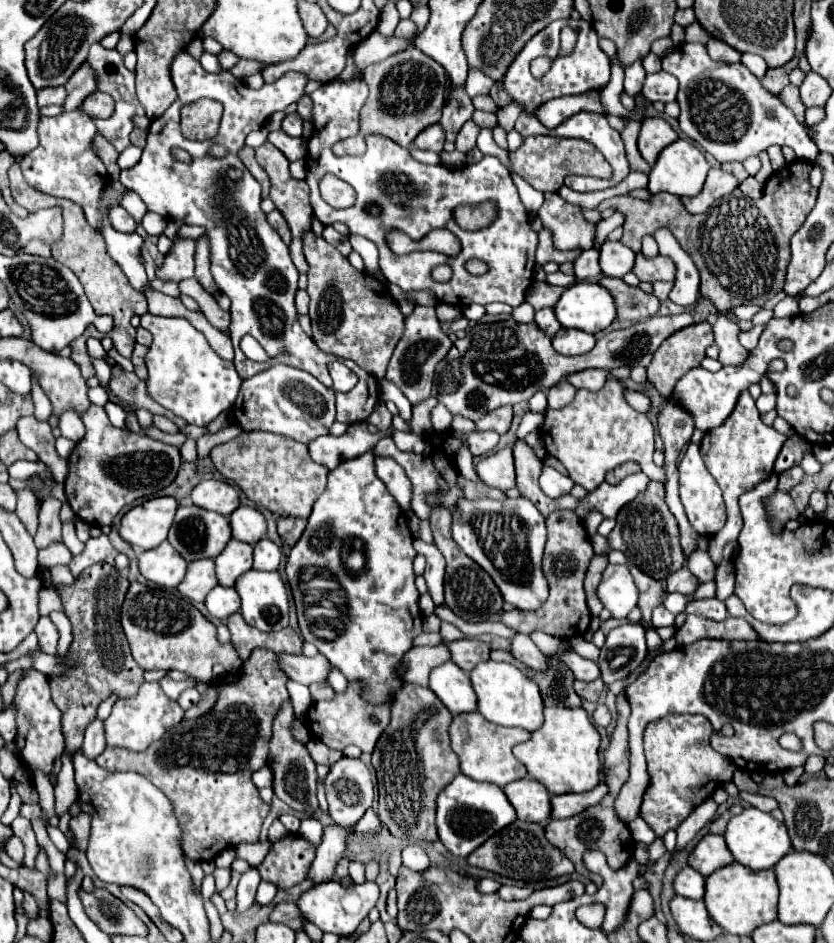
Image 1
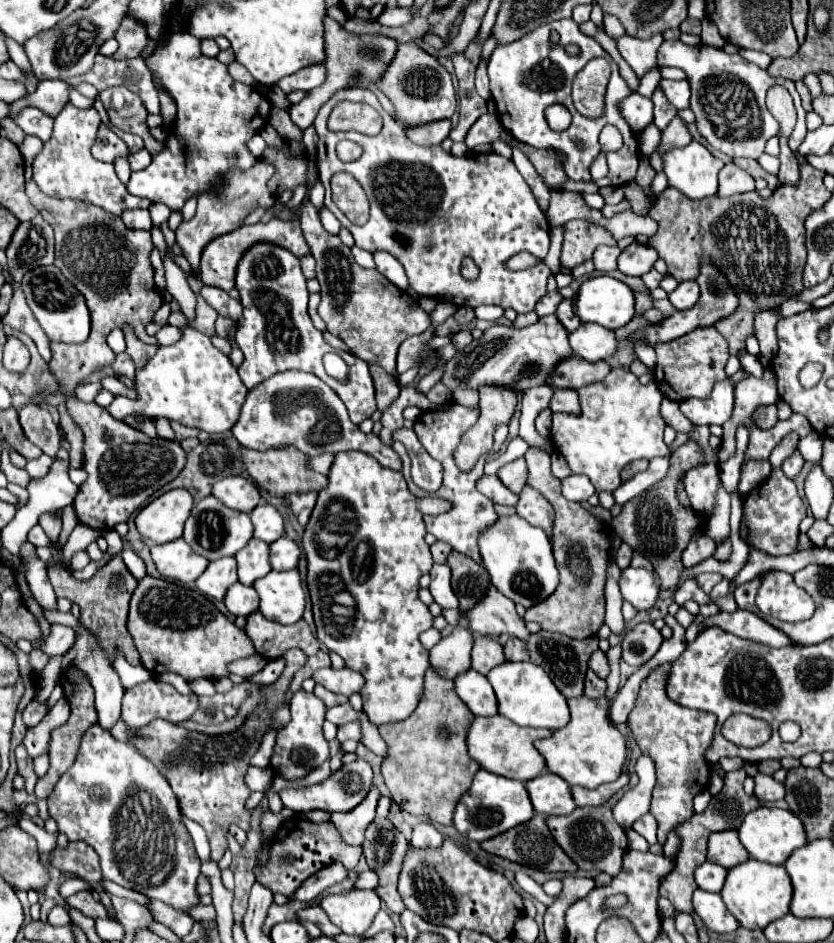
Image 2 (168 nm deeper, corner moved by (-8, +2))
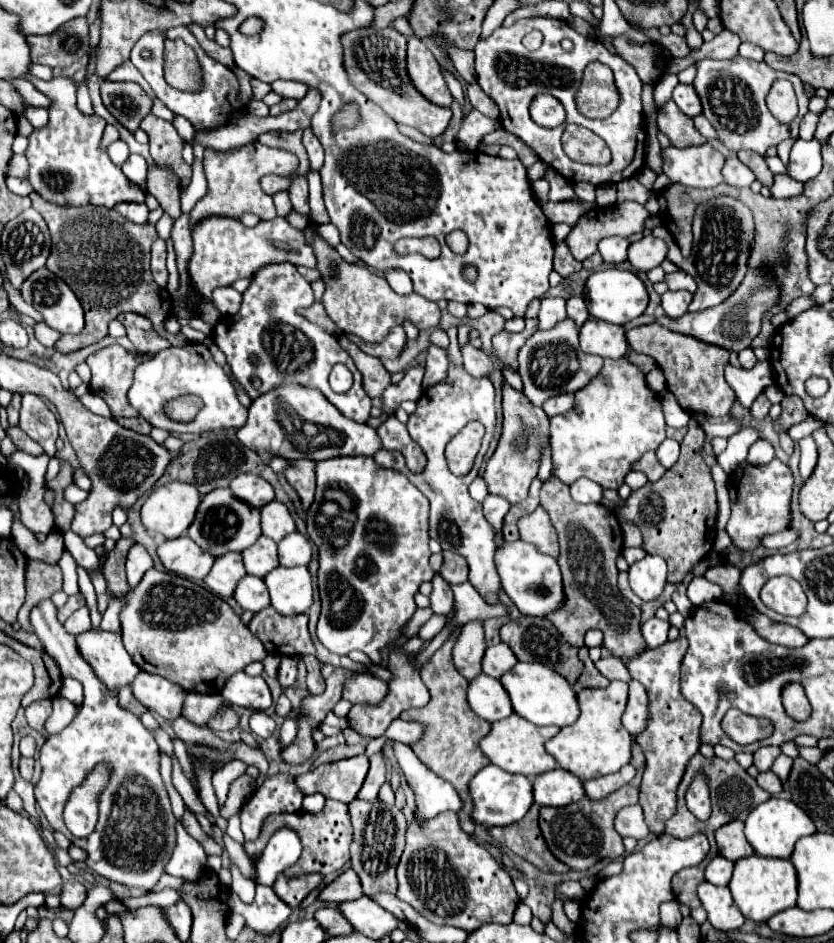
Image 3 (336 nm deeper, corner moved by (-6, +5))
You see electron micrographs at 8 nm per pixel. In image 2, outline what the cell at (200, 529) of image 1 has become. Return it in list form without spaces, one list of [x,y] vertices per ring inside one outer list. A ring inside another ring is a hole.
[[[208,496],[208,498],[194,504],[190,518],[186,520],[182,538],[194,552],[198,552],[206,560],[218,560],[224,556],[234,556],[238,550],[244,548],[244,544],[250,542],[252,522],[250,522],[248,514],[238,512],[238,510],[230,510],[214,496]]]

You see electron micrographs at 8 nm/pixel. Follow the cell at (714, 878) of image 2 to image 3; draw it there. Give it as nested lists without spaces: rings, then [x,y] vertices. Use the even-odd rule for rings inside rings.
[[[718,855],[708,863],[706,879],[714,885],[728,885],[732,879],[732,869],[734,869],[734,861]]]

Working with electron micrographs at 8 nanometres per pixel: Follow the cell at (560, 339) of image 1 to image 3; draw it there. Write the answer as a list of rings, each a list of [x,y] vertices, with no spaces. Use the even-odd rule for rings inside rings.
[[[588,319],[580,327],[580,347],[584,353],[620,359],[628,351],[626,331],[620,325],[604,323],[600,319]]]

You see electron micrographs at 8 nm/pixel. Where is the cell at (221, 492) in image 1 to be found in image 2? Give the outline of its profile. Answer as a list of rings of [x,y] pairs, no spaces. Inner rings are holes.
[[[228,476],[218,480],[218,484],[212,486],[212,496],[218,496],[224,506],[240,512],[252,512],[262,498],[256,484],[242,476]]]

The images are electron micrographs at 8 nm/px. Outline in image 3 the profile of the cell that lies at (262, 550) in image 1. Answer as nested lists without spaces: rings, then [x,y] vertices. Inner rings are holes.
[[[292,533],[278,543],[278,555],[284,567],[308,565],[312,561],[312,543],[302,533]]]

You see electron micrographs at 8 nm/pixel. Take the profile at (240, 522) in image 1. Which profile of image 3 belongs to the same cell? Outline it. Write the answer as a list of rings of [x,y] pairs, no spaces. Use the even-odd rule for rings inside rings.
[[[270,501],[262,507],[262,531],[276,543],[296,531],[296,521],[290,509],[280,501]]]

